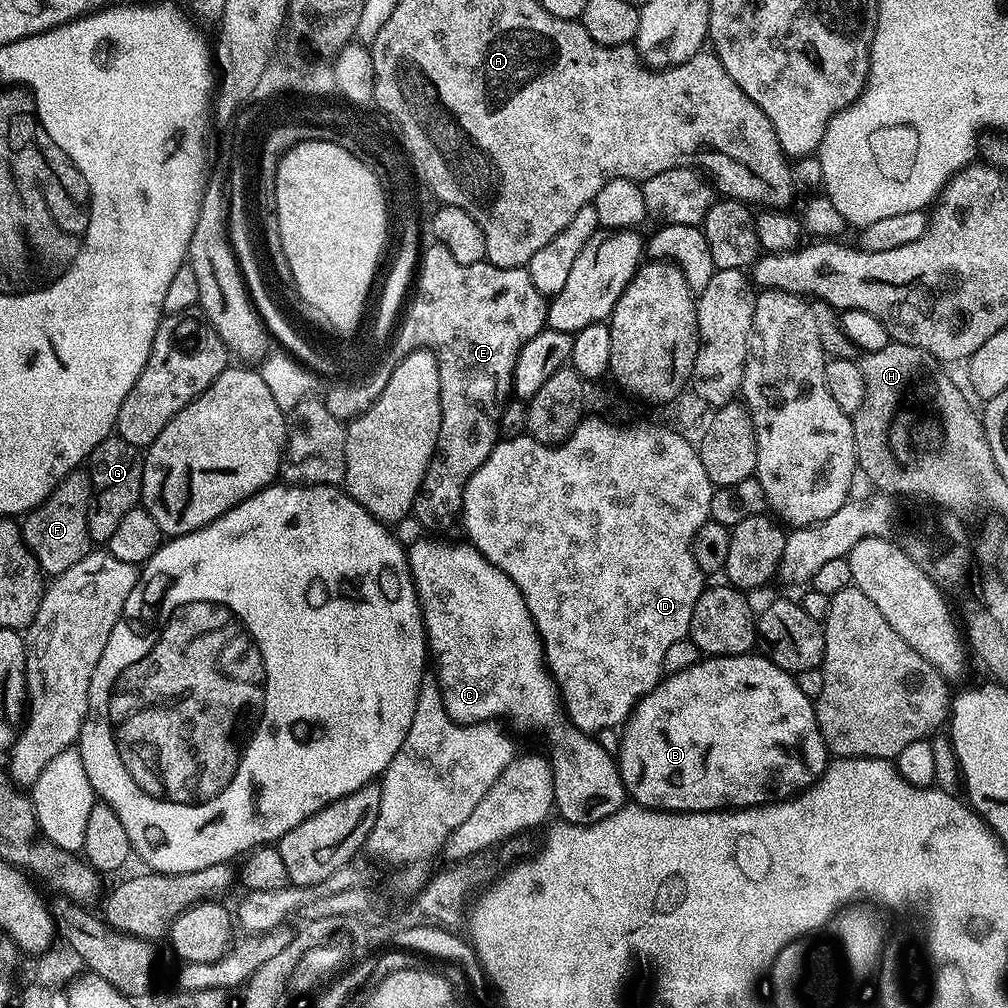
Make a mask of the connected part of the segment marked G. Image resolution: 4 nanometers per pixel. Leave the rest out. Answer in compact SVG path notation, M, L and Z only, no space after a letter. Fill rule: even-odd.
M119 434L107 436L86 461L86 471L92 483L92 501L88 504L88 533L93 545L107 545L108 539L122 522L122 514L141 503L142 470L144 458L141 449L126 442Z

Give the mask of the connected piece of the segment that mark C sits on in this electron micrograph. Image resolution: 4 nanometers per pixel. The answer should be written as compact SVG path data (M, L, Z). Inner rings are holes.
M423 538L406 548L408 569L416 587L424 634L430 660L436 663L434 675L440 685L444 709L457 724L486 724L509 720L520 732L537 732L548 739L554 761L555 811L559 819L570 824L593 824L614 814L626 803L626 793L617 757L599 745L595 735L575 728L568 718L562 689L548 671L544 644L534 618L526 606L526 598L518 586L498 566L489 562L471 543L443 544L440 538Z

